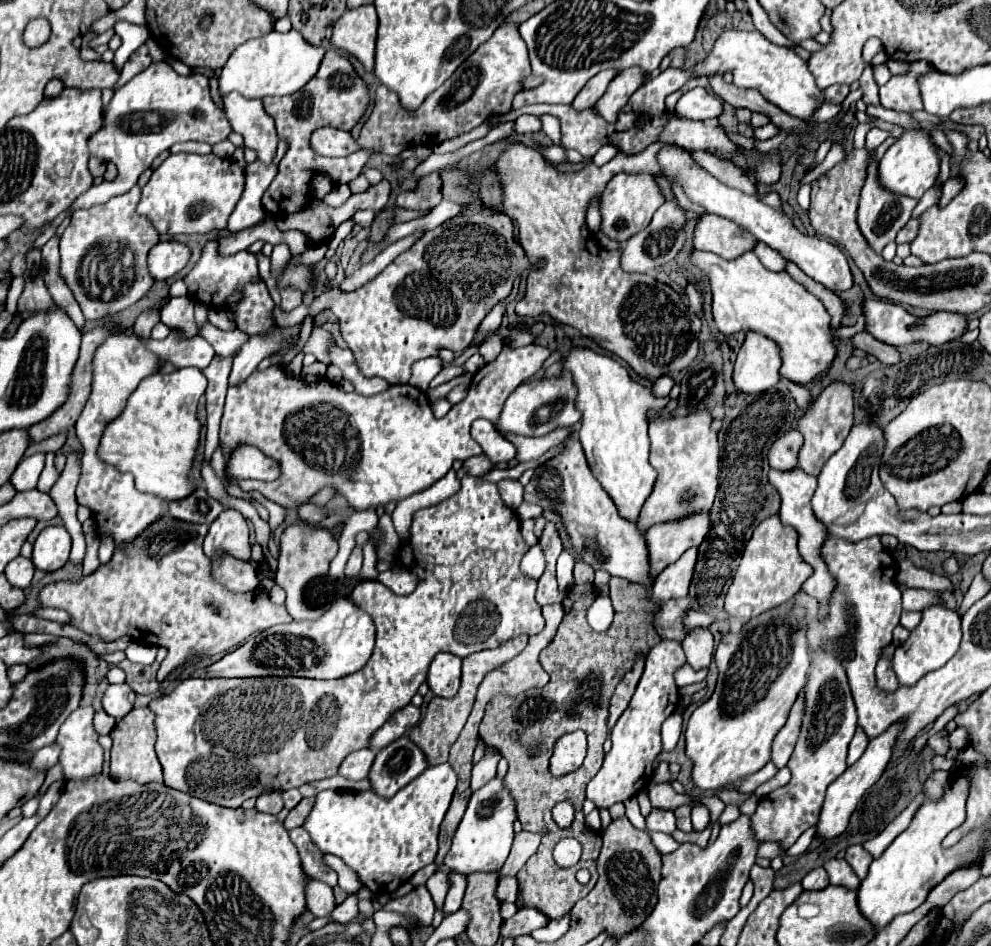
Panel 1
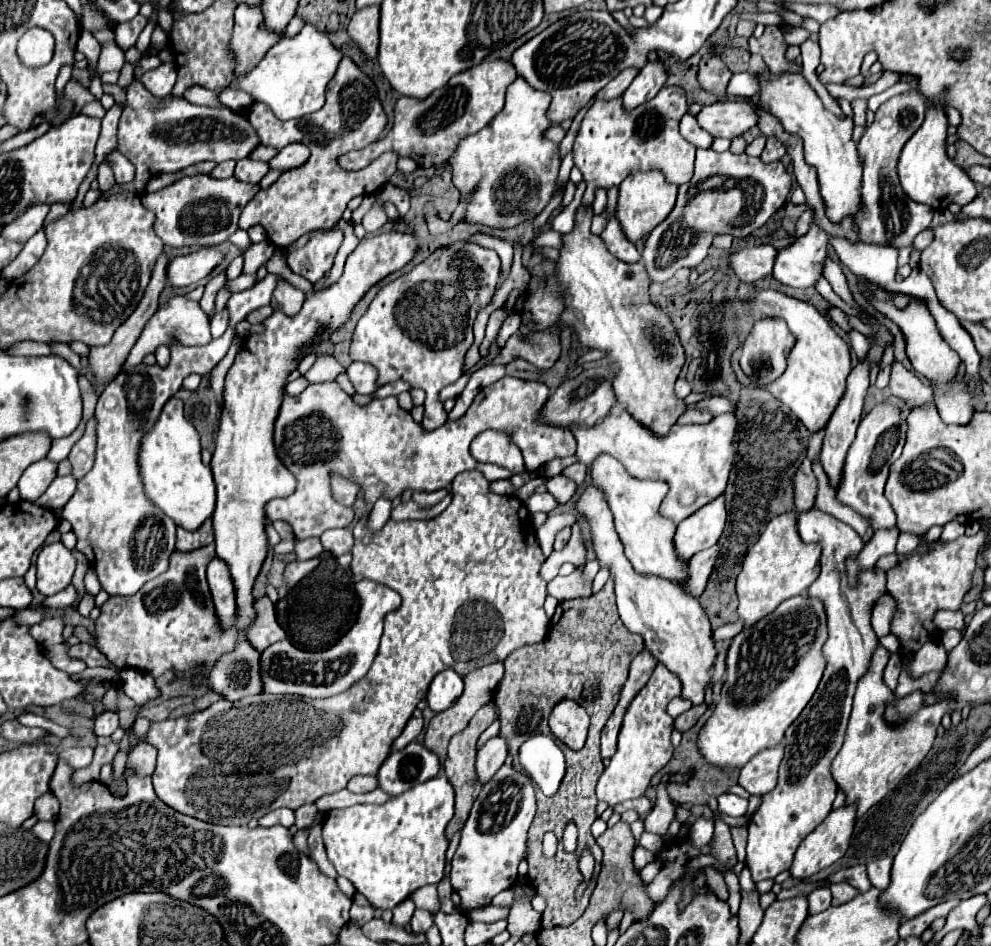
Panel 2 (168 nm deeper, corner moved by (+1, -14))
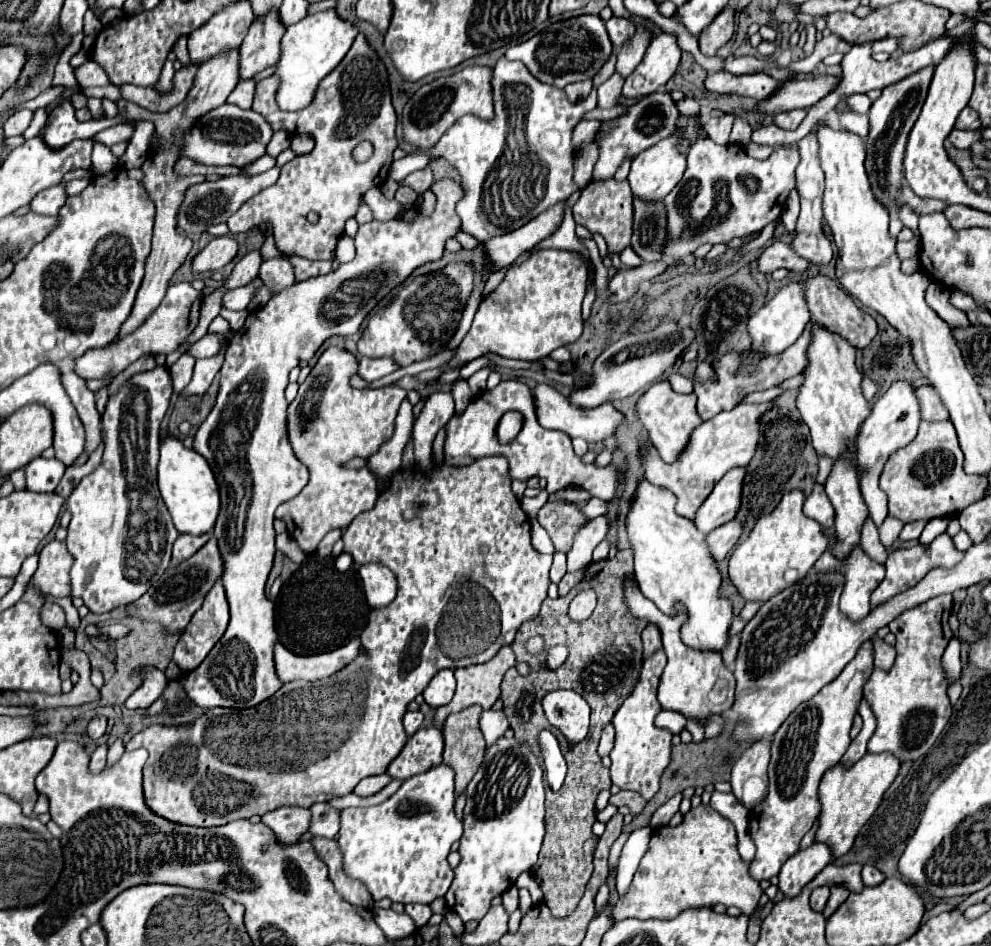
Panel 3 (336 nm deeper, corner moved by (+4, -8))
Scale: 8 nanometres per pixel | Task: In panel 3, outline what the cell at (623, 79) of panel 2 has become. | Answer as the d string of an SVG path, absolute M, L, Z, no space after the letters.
M637 26L637 34L625 42L625 46L617 52L617 72L627 78L635 68L637 64L641 62L647 46L649 46L649 40L651 40L651 34L649 30Z

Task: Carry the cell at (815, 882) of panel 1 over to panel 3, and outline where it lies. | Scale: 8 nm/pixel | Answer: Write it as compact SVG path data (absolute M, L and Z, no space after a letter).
M819 886L813 890L811 894L811 908L815 912L823 912L825 904L827 904L827 898L829 898L829 886Z

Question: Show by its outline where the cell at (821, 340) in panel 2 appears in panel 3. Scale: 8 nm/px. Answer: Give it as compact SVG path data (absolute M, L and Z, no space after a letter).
M811 326L811 342L807 348L807 366L801 372L803 384L797 394L797 410L801 412L803 422L811 430L813 448L819 454L827 454L829 458L837 458L841 452L853 454L855 438L847 440L847 436L857 434L863 418L871 412L867 400L861 394L861 374L856 366L855 348L833 334L825 326Z

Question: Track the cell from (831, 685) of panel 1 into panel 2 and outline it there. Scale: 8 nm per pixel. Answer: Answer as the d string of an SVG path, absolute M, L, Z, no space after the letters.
M808 510L808 512L800 512L798 514L798 532L800 538L804 542L816 542L822 546L822 558L820 558L820 566L822 572L820 576L814 580L814 584L810 586L808 594L816 596L824 602L826 614L828 614L828 640L824 644L824 656L826 656L826 670L822 676L822 682L816 690L816 694L812 696L812 700L808 702L808 706L802 710L802 714L788 726L786 730L786 746L784 746L784 758L778 770L778 784L772 792L762 796L762 804L760 808L754 812L754 816L750 818L748 824L748 856L746 856L746 866L752 872L752 880L760 882L766 878L776 878L780 872L788 870L794 858L794 852L798 848L798 844L818 826L824 822L824 818L830 814L832 810L832 802L836 798L836 784L830 776L830 764L836 758L838 750L842 748L844 742L844 734L846 734L846 726L848 726L848 718L850 718L850 710L852 710L852 698L856 692L856 684L862 678L862 674L866 674L866 668L870 668L870 656L874 654L874 648L878 646L878 638L870 626L870 612L874 608L874 604L878 602L878 598L886 592L884 584L886 584L886 574L880 568L870 568L866 572L858 574L858 588L850 588L848 584L848 576L846 576L846 560L850 556L858 556L858 552L862 552L864 542L862 538L844 522L836 520L830 514L824 514L820 510Z

